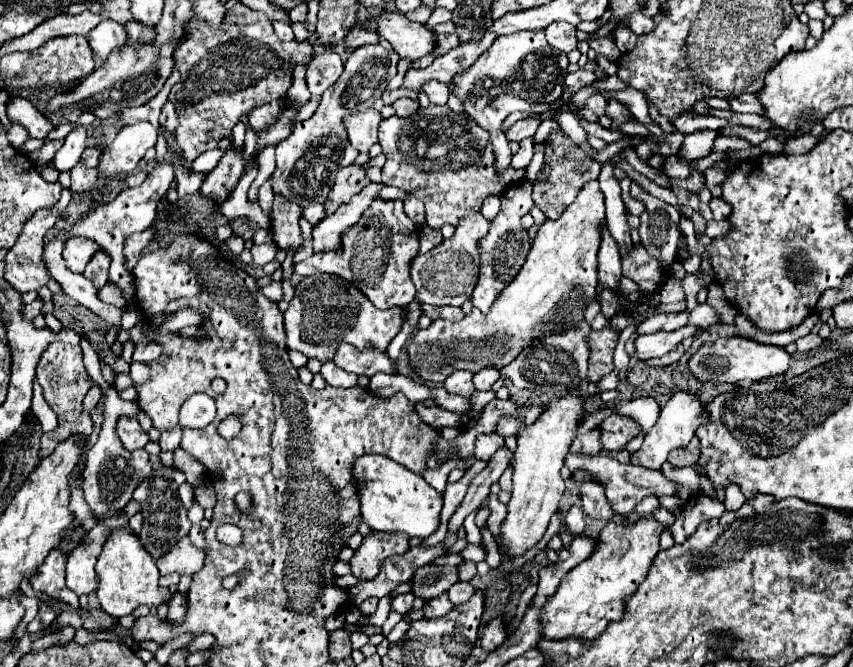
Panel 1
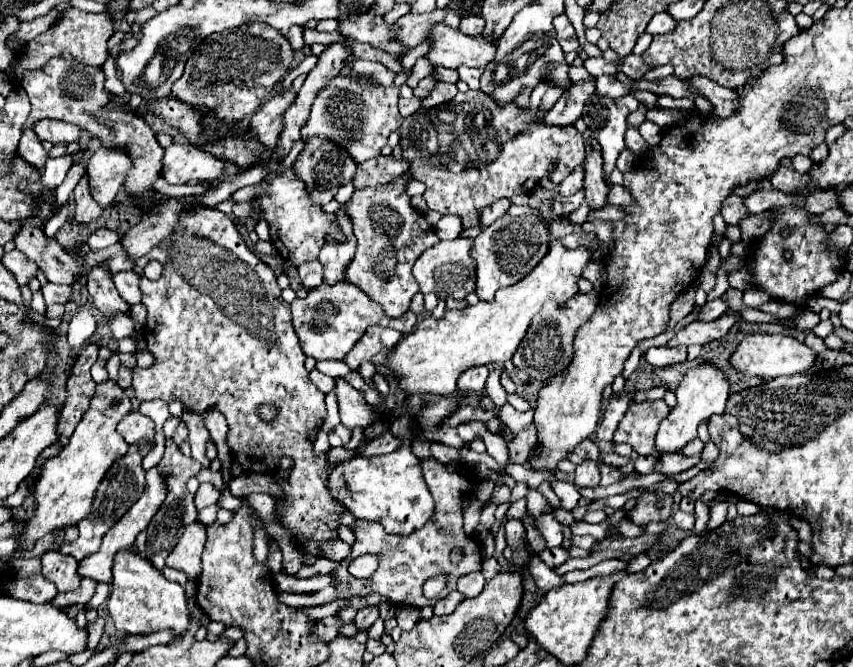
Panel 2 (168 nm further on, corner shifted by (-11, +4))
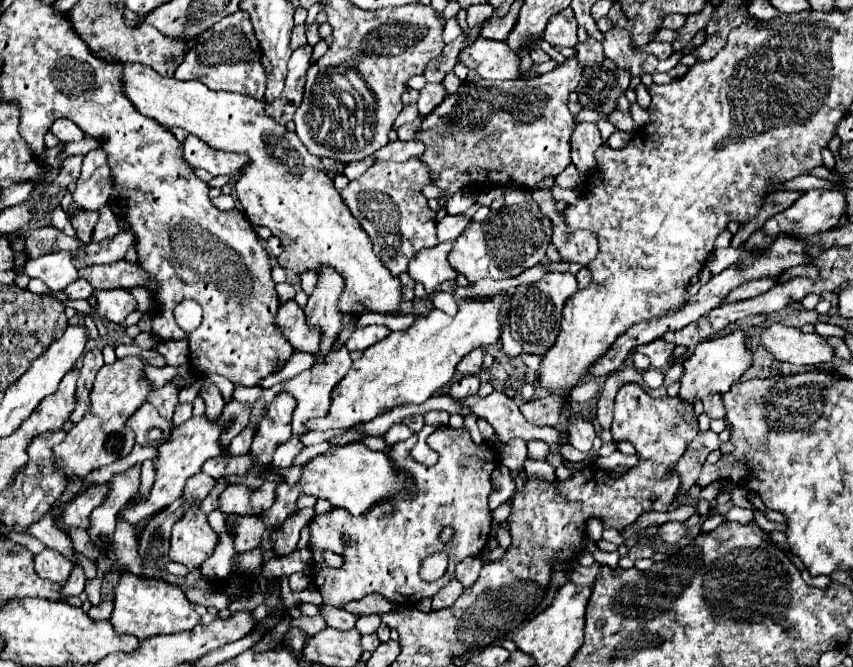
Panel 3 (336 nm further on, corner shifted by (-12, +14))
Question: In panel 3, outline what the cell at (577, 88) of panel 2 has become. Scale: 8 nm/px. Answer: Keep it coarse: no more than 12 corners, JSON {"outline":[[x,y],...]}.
{"outline":[[588,38],[576,46],[576,60],[592,68],[604,60],[602,44]]}

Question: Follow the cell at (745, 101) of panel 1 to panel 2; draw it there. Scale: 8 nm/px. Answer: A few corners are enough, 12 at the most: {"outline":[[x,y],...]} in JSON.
{"outline":[[703,76],[689,78],[695,96],[707,98],[715,116],[737,110],[735,90]]}

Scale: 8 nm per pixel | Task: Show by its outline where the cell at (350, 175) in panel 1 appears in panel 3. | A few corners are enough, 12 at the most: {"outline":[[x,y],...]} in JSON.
{"outline":[[390,142],[378,160],[408,160],[424,152],[422,142]]}

